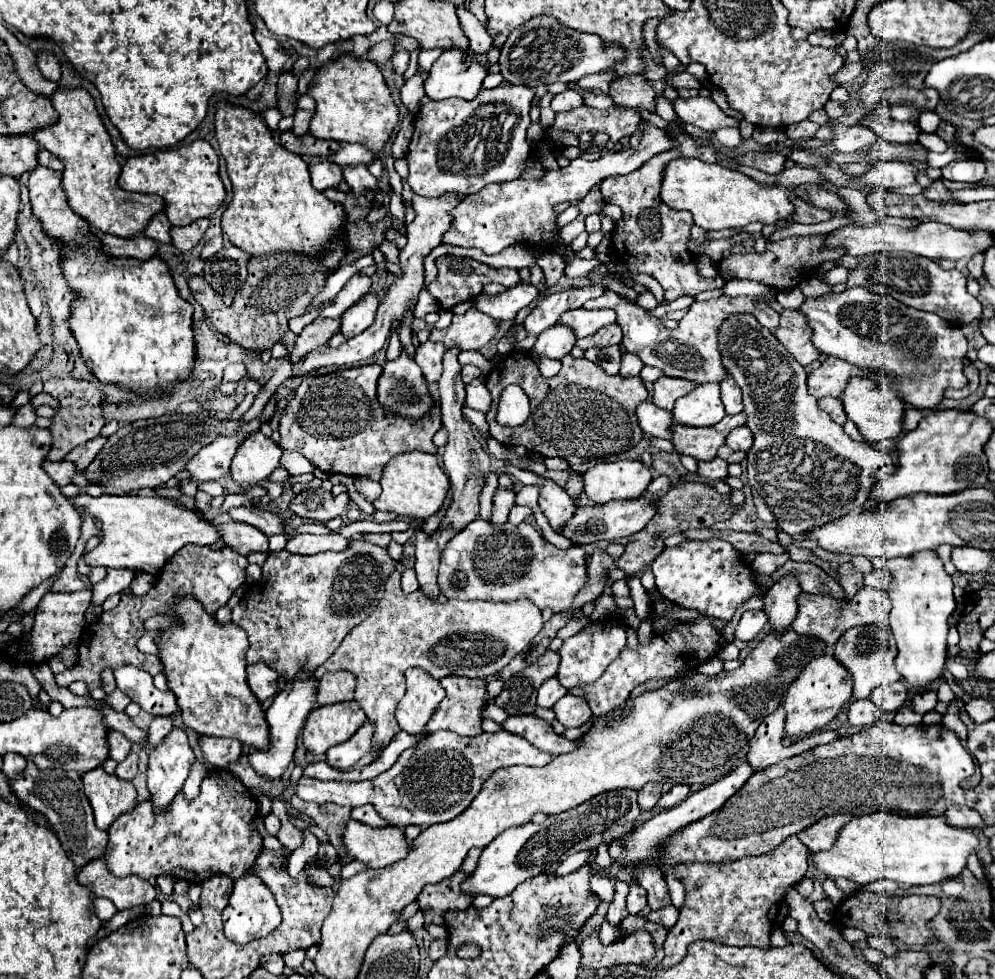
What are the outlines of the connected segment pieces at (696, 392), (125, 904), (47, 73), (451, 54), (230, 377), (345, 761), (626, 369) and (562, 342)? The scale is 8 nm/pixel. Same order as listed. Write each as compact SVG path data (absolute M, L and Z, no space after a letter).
M719 383L697 385L691 393L675 401L673 419L689 427L711 427L725 417L719 397Z
M91 861L91 865L85 865L79 871L77 881L81 885L93 887L97 897L105 897L113 901L113 905L119 911L131 909L137 905L149 905L155 899L155 887L149 881L137 875L115 877L105 867L105 861Z
M41 51L41 53L37 55L37 67L39 67L39 71L43 73L45 79L49 79L49 81L59 81L59 77L61 77L61 67L59 67L59 63L57 63L57 59L55 59L53 53Z
M445 49L433 63L425 91L431 99L471 99L479 93L487 67L461 49Z
M233 363L233 365L229 365L229 367L225 369L223 381L239 381L239 379L243 379L245 375L247 375L245 365L243 365L243 363Z
M369 721L369 723L363 725L363 729L359 729L349 741L327 749L325 761L327 761L333 769L349 769L349 767L353 767L363 755L369 753L371 733L373 733L373 725L371 725L371 721Z
M625 353L623 355L623 361L621 361L621 371L619 375L621 377L631 377L631 375L639 375L639 371L643 369L643 361L637 359L635 355L631 353Z
M553 325L551 329L545 329L535 343L537 355L547 355L551 359L561 359L575 347L575 333L569 325Z

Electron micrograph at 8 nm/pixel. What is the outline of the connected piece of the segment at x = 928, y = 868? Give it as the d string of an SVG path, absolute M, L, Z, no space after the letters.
M875 811L871 815L853 817L847 825L843 825L837 833L837 839L831 849L819 851L813 855L813 865L817 871L825 873L827 877L845 877L855 881L857 885L867 885L877 879L891 879L899 885L929 885L941 883L945 877L957 877L967 863L969 853L973 853L979 845L979 839L971 829L955 829L945 823L945 815L939 817L901 817L891 815L887 811Z

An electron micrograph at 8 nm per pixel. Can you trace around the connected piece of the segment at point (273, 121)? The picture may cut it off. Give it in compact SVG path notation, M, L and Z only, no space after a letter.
M276 107L267 109L264 114L264 121L267 124L268 128L274 133L278 133L278 123L282 118L281 113Z

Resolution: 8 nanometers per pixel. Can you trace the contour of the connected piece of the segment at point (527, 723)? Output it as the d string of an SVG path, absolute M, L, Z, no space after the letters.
M511 715L501 723L501 727L509 733L525 737L529 743L533 743L535 747L539 747L551 755L569 753L577 745L575 741L569 741L569 739L557 735L553 731L553 727L537 715Z

